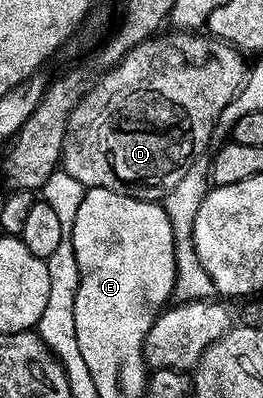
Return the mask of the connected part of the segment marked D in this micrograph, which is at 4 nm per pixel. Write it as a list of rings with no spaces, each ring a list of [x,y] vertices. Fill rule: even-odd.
[[[170,31],[161,35],[151,36],[141,42],[140,45],[134,46],[122,58],[115,67],[103,70],[102,75],[94,82],[91,82],[86,88],[82,100],[74,106],[74,111],[70,118],[66,120],[66,140],[62,143],[62,158],[60,160],[61,170],[66,171],[76,181],[80,181],[83,187],[103,187],[112,189],[116,193],[131,195],[137,199],[148,199],[151,201],[162,201],[170,190],[176,185],[182,177],[186,168],[198,155],[207,150],[206,146],[211,146],[213,137],[213,127],[217,125],[217,119],[222,113],[222,109],[232,101],[238,94],[245,81],[246,64],[242,58],[243,54],[236,48],[225,42],[217,42],[210,50],[211,40],[207,36],[200,36],[195,32]]]

